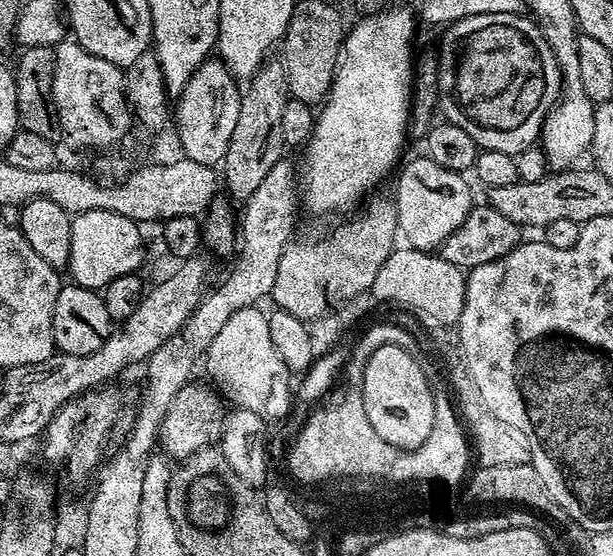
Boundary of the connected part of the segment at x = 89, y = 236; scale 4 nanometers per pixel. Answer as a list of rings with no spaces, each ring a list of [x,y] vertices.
[[[87,210],[83,214],[72,217],[71,254],[67,265],[72,283],[104,290],[107,282],[120,278],[123,274],[131,274],[140,269],[145,260],[145,240],[141,237],[142,225],[131,218],[123,218],[123,214],[115,214],[111,210]]]

